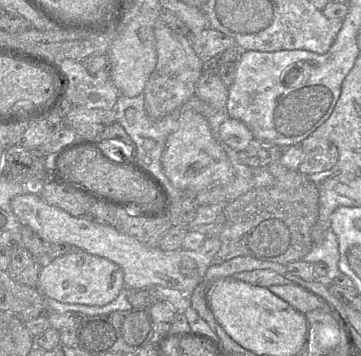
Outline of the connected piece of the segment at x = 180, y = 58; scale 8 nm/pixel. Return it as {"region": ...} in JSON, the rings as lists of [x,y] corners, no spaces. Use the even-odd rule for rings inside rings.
{"region":[[[158,18],[154,24],[157,63],[144,88],[144,107],[149,117],[161,119],[180,108],[195,95],[196,83],[203,73],[203,60],[192,48],[189,36],[182,36]]]}

